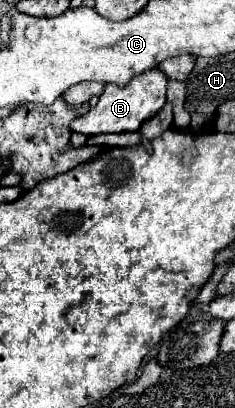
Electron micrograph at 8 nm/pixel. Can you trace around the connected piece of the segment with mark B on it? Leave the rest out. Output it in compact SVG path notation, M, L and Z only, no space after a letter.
M157 68L143 72L143 76L135 76L135 80L131 80L125 86L105 84L105 90L99 98L99 104L95 108L91 108L85 116L75 118L71 122L71 132L79 132L85 136L137 132L145 120L149 120L151 116L155 116L163 108L165 92L167 92L167 76Z

